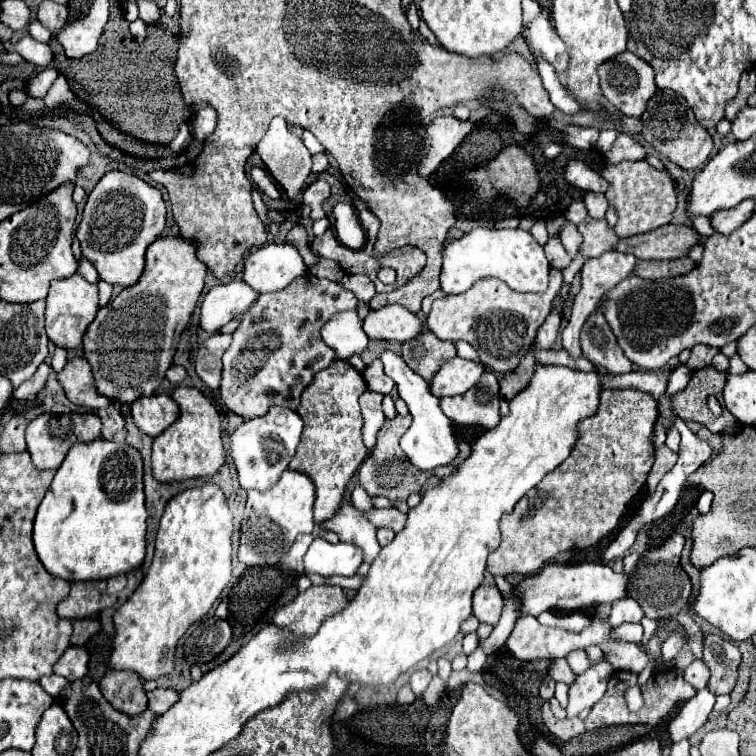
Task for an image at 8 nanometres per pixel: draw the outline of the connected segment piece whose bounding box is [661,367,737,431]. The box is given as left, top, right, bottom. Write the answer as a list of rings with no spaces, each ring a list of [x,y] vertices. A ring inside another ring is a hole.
[[[705,367],[705,369],[693,371],[691,381],[687,383],[687,387],[685,387],[683,391],[675,393],[671,399],[669,399],[667,395],[661,397],[661,413],[663,413],[663,417],[667,419],[667,427],[671,425],[671,417],[673,417],[673,415],[677,415],[677,417],[683,419],[683,421],[697,421],[697,423],[705,425],[709,431],[723,431],[723,429],[731,427],[731,425],[735,425],[735,423],[737,423],[735,417],[729,413],[729,410],[723,403],[722,393],[723,387],[725,387],[725,381],[727,381],[727,373],[721,373],[721,371],[713,369],[713,367]],[[709,395],[717,397],[717,401],[719,401],[719,405],[721,405],[721,415],[719,415],[719,417],[715,417],[715,415],[709,411],[709,405],[707,405],[707,397],[709,397]]]

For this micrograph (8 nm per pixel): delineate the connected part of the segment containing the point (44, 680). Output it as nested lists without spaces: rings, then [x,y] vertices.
[[[49,675],[49,677],[41,677],[41,679],[39,679],[39,685],[41,685],[51,697],[59,697],[61,689],[67,687],[69,681],[63,679],[63,677],[59,677],[59,675]]]

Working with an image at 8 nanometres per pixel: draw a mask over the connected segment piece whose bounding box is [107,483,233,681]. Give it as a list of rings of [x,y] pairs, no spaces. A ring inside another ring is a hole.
[[[217,485],[175,495],[161,517],[153,563],[135,593],[115,611],[115,637],[107,667],[135,671],[143,681],[173,673],[175,651],[185,631],[201,621],[231,579],[233,515]]]

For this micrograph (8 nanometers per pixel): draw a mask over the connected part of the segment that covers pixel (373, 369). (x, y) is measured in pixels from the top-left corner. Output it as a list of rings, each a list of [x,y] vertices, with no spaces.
[[[375,359],[369,367],[365,367],[363,375],[365,375],[371,391],[379,391],[379,393],[387,395],[387,393],[391,393],[391,389],[395,387],[395,383],[393,383],[393,381],[385,375],[385,371],[381,369],[381,361],[379,361],[379,359]]]

